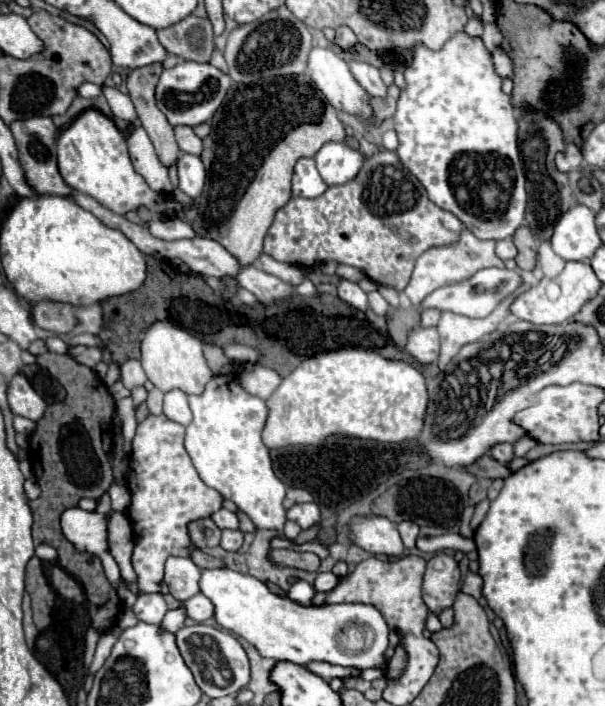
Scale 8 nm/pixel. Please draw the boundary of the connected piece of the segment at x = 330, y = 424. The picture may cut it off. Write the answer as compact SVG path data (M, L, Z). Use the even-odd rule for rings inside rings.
M348 347L304 359L268 397L270 415L262 433L268 449L320 445L330 435L350 435L380 443L402 443L422 431L428 393L424 375L406 361Z

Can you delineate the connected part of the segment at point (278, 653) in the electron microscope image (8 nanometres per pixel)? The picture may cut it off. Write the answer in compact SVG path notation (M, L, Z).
M228 567L202 569L200 591L202 591L202 595L206 595L212 601L216 623L220 627L228 629L230 633L244 637L248 643L252 643L260 651L262 657L290 661L290 663L298 663L298 665L306 665L310 661L326 661L326 663L344 665L344 667L358 667L358 669L370 669L370 667L384 665L384 653L388 649L388 627L376 607L360 605L360 603L302 607L288 597L274 595L266 587L266 583L258 581L256 577L232 571Z

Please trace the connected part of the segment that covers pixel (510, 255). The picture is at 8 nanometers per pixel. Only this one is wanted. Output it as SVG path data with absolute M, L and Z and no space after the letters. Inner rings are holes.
M502 239L502 241L496 241L496 255L500 259L514 259L516 257L516 247L512 243L512 239Z

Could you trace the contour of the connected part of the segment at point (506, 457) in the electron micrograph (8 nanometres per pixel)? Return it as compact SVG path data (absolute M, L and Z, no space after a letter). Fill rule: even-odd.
M500 443L500 445L494 445L490 449L490 455L494 459L498 459L500 463L508 463L514 459L514 451L512 451L512 445L510 443Z

